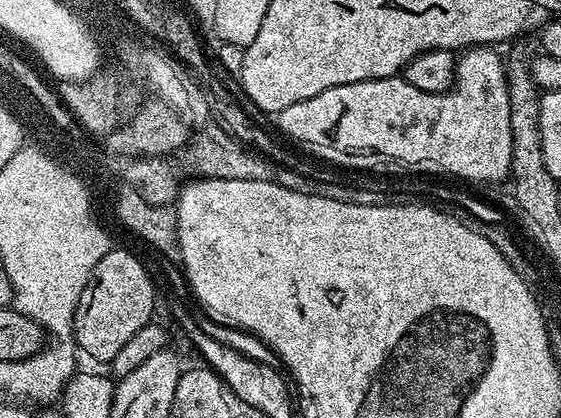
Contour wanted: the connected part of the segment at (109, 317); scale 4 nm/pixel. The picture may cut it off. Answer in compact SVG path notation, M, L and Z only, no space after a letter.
M109 249L95 264L87 280L87 288L79 296L79 304L73 317L76 349L94 358L97 362L112 363L119 348L139 332L139 328L150 325L153 314L153 282L145 266L129 250Z

